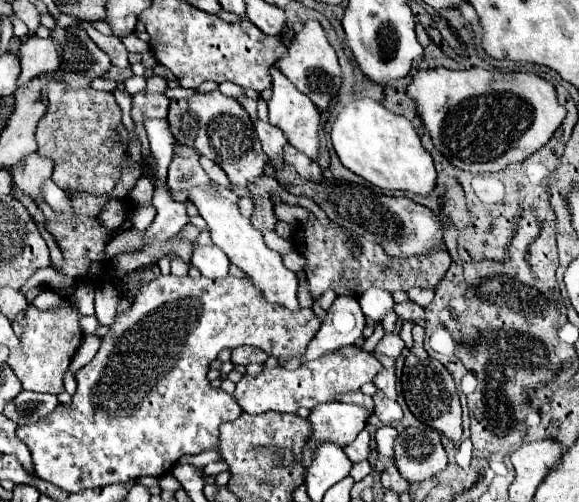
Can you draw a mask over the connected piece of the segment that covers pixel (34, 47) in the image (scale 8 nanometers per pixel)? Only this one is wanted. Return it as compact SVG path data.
M26 38L20 44L20 64L22 64L22 74L18 76L18 84L28 84L42 72L54 72L60 66L60 56L56 50L56 44L50 38Z

